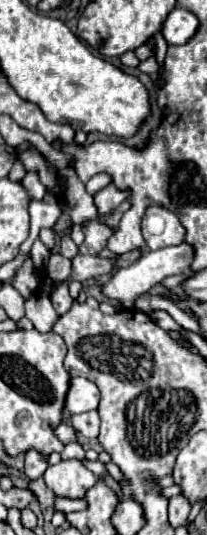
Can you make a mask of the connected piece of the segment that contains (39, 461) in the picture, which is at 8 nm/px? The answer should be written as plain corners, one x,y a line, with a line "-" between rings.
28,449
28,453
26,453
26,469
24,469
24,473
26,473
30,479
38,479
38,477
44,475
46,467
48,467
48,459
46,459
46,455
44,455
42,451
38,451
38,449

